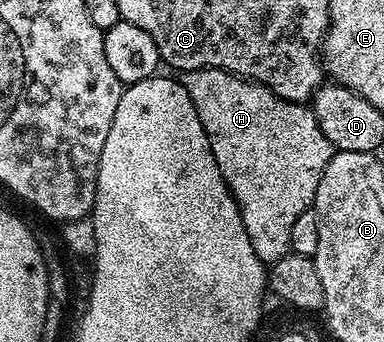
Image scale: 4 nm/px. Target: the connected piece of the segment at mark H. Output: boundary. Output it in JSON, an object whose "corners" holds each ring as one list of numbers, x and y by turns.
{"corners":[[202,68,182,73,181,83,189,98,193,98,197,118,201,118,201,126,205,126,205,134,209,138,213,158,217,158,217,166,237,202,241,222,245,222,245,230,257,258,267,266,277,263,291,251,293,222,297,222,297,217,314,205,317,182,321,182,321,174,325,174,325,166,333,155,329,138,321,134,321,126,317,126,317,118,310,107,290,104,256,80,244,80,242,76,225,70]]}

